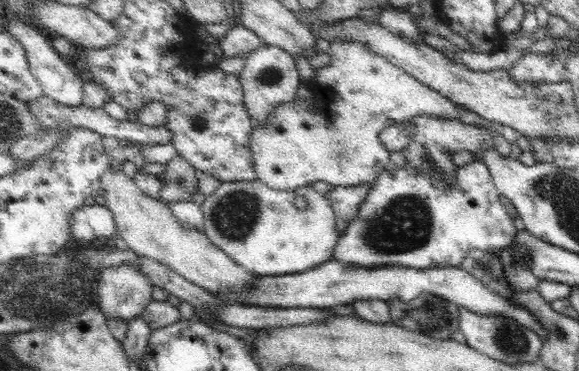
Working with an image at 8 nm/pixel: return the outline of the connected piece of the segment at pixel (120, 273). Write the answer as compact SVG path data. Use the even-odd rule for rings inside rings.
M131 265L108 267L98 277L98 303L100 311L108 317L130 321L142 315L153 301L150 280Z

